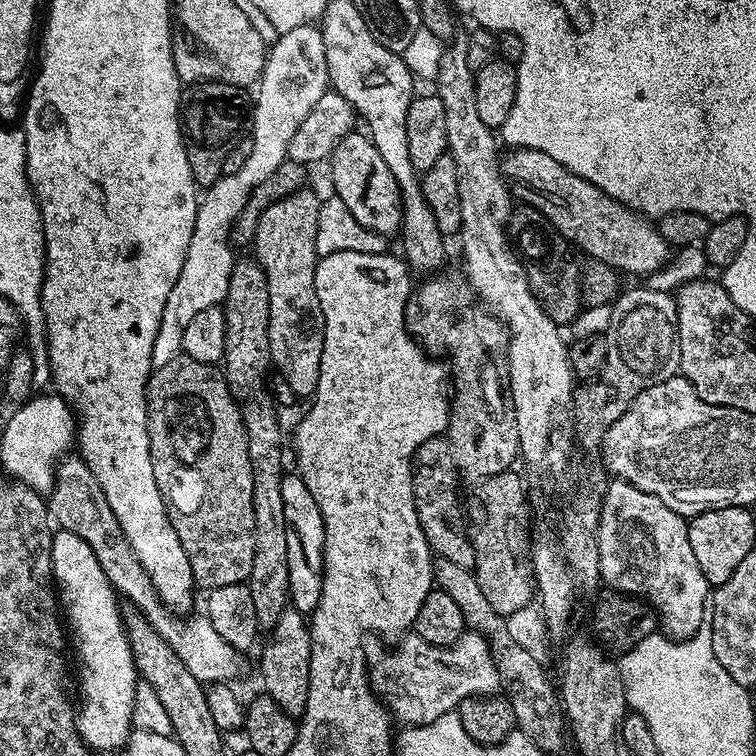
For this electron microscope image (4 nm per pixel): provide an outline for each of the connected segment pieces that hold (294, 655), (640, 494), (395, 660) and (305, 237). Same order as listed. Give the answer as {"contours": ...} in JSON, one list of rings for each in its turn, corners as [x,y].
{"contours":[[[[288,607],[278,618],[278,622],[270,629],[268,645],[260,656],[260,676],[264,679],[263,691],[286,714],[294,718],[304,715],[306,694],[310,694],[310,634],[305,613],[297,608]]],[[[613,479],[604,495],[596,537],[600,580],[616,592],[625,592],[628,596],[635,596],[637,600],[646,601],[656,613],[659,627],[673,640],[689,640],[698,630],[698,626],[706,622],[710,585],[706,582],[706,574],[702,574],[702,569],[694,559],[688,520],[670,510],[666,502],[654,498],[654,494],[646,494],[646,490],[638,490],[638,486],[630,482]]],[[[465,630],[464,633],[458,638],[456,644],[451,644],[449,648],[439,648],[438,646],[430,646],[430,642],[426,642],[421,636],[415,634],[404,634],[399,637],[397,648],[384,648],[385,641],[380,638],[368,638],[364,641],[364,663],[368,666],[368,683],[371,684],[373,692],[380,697],[380,701],[384,703],[384,707],[388,709],[393,721],[400,726],[411,726],[413,724],[429,724],[434,722],[434,718],[442,718],[442,714],[447,712],[454,712],[459,709],[462,701],[468,696],[491,696],[499,693],[502,688],[502,681],[496,663],[492,657],[492,646],[489,644],[486,637],[481,632],[473,632]]],[[[299,188],[294,194],[271,204],[258,222],[254,241],[254,256],[266,274],[266,286],[270,290],[272,364],[300,398],[316,395],[324,345],[322,306],[318,302],[318,290],[314,290],[318,214],[322,200],[310,188]]]]}

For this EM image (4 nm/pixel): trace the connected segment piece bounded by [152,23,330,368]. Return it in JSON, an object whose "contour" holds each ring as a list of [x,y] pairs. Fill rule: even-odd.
{"contour":[[[311,23],[296,26],[288,33],[279,33],[277,41],[267,49],[264,72],[255,89],[256,109],[250,112],[250,158],[246,158],[234,174],[221,176],[199,197],[194,234],[190,234],[190,250],[186,250],[182,274],[178,274],[178,282],[174,282],[170,298],[166,298],[166,310],[158,326],[152,351],[152,363],[156,368],[166,366],[166,362],[181,355],[182,334],[186,334],[187,324],[200,311],[212,304],[223,305],[234,263],[232,225],[244,209],[252,188],[265,178],[270,178],[270,174],[274,174],[274,170],[278,170],[278,166],[288,159],[288,147],[290,138],[294,138],[294,130],[302,126],[306,114],[314,110],[318,98],[322,98],[329,88],[326,46],[319,27]]]}

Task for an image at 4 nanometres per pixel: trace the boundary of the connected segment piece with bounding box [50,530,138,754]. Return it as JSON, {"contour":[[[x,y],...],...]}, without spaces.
{"contour":[[[63,530],[57,531],[52,538],[50,550],[52,563],[52,579],[58,593],[58,604],[62,609],[63,619],[66,621],[67,631],[70,633],[70,644],[76,647],[76,656],[80,659],[80,692],[84,701],[79,701],[76,725],[81,738],[88,743],[88,747],[97,753],[115,753],[117,748],[124,747],[128,735],[134,731],[132,713],[136,709],[136,688],[138,673],[136,663],[130,650],[128,635],[124,629],[122,604],[118,593],[106,578],[102,566],[98,566],[98,558],[94,558],[94,550],[78,538],[78,534],[70,534]]]}

